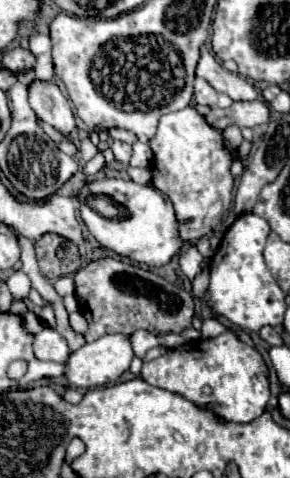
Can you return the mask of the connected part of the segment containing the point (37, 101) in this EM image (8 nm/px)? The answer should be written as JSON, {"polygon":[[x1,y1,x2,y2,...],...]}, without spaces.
{"polygon":[[34,80,28,86,28,98,30,98,32,110,36,112,36,116,40,120,52,124,64,136,68,136,76,130,74,112,56,84]]}

